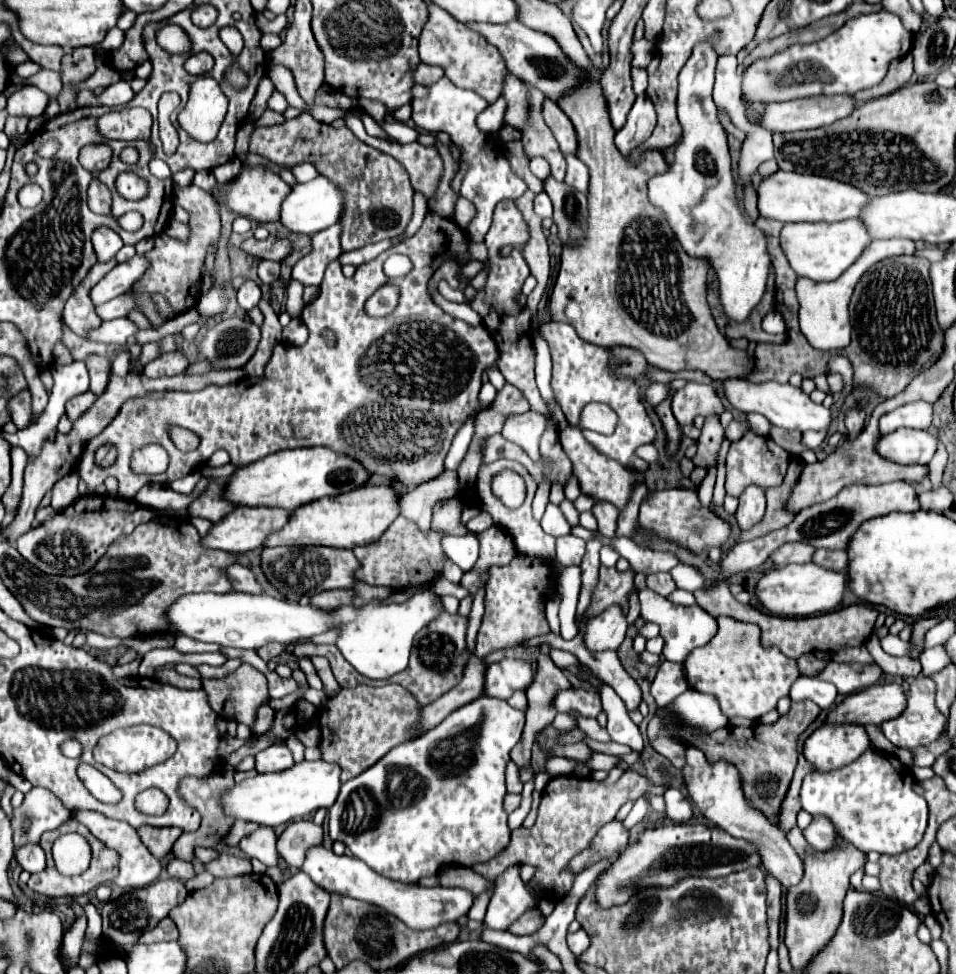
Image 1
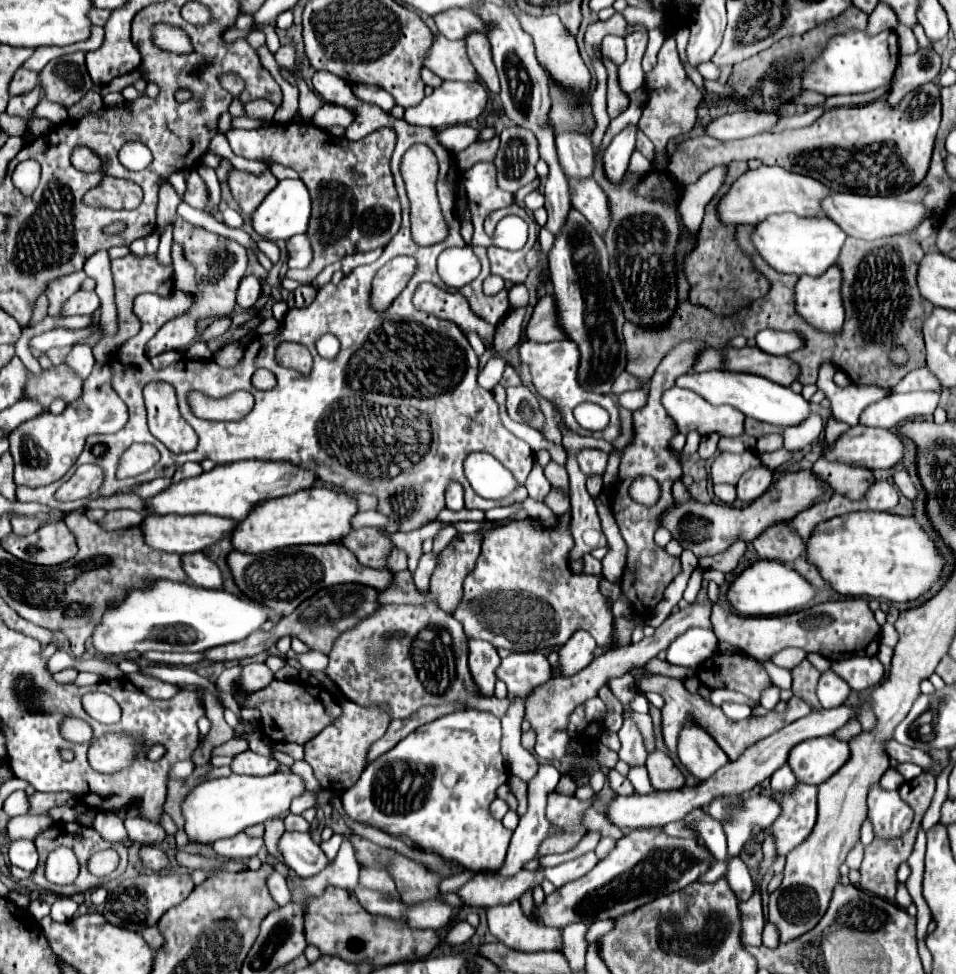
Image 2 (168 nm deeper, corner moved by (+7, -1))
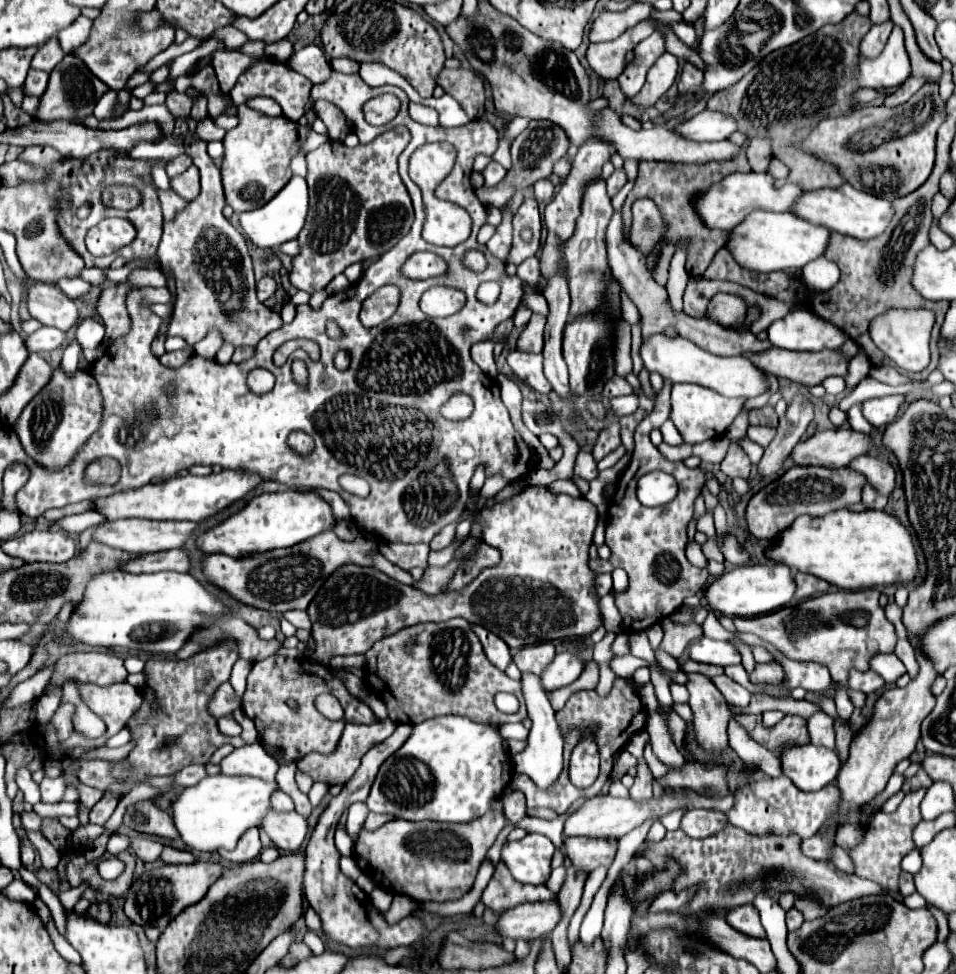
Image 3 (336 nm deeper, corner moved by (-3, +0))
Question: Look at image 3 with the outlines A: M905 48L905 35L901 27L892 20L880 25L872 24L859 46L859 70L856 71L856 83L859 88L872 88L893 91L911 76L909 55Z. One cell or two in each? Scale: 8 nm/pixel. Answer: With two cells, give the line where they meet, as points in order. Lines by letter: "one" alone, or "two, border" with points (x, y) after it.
A: two, border (895, 26), (889, 34), (883, 49), (874, 57), (870, 58), (861, 53), (859, 54)

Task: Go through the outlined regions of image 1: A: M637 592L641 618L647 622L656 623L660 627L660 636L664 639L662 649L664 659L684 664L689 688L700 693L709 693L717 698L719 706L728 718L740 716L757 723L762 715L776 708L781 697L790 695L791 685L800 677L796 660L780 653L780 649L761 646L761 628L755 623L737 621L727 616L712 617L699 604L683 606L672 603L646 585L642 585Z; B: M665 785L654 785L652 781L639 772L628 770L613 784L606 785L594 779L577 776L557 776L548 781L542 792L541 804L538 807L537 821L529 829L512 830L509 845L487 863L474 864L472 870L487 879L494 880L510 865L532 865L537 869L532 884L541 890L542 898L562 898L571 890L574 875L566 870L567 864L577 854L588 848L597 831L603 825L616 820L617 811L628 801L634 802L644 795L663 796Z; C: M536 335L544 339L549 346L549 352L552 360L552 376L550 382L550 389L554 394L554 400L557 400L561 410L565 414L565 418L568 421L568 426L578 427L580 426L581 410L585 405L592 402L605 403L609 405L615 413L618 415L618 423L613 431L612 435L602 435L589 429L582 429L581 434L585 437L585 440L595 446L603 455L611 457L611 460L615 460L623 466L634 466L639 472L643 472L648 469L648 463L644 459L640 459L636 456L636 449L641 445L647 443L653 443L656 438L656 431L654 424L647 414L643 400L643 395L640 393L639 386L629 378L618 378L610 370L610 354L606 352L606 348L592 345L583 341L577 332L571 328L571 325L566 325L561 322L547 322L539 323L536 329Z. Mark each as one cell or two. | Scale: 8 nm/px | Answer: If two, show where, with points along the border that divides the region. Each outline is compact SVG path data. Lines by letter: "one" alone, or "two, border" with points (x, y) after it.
A: two, border (716, 617), (717, 629), (714, 635), (705, 644), (695, 648), (686, 657), (684, 663)
B: one
C: one

